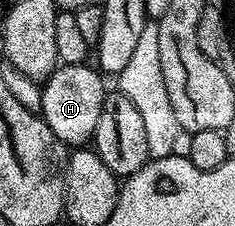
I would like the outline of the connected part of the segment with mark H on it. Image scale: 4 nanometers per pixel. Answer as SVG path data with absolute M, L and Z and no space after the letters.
M59 64L53 75L41 86L42 120L52 127L52 135L60 139L67 147L82 147L93 142L96 122L100 119L100 107L108 92L103 74L93 64Z

